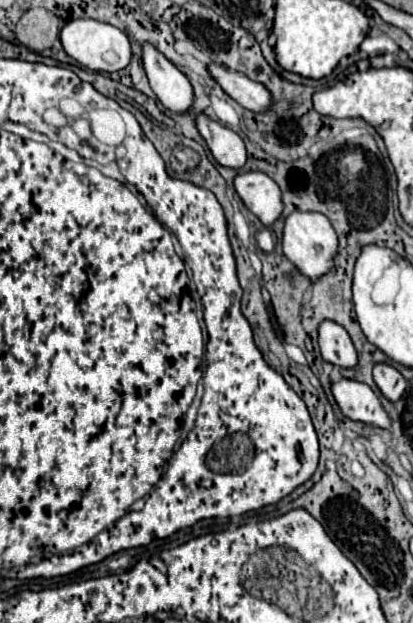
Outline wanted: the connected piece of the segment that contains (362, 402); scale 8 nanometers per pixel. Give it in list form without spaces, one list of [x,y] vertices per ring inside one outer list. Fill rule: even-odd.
[[[340,377],[338,381],[330,381],[332,395],[340,407],[340,411],[362,423],[370,423],[376,427],[388,427],[390,417],[386,415],[384,407],[380,405],[380,399],[374,395],[374,391],[356,379]]]

